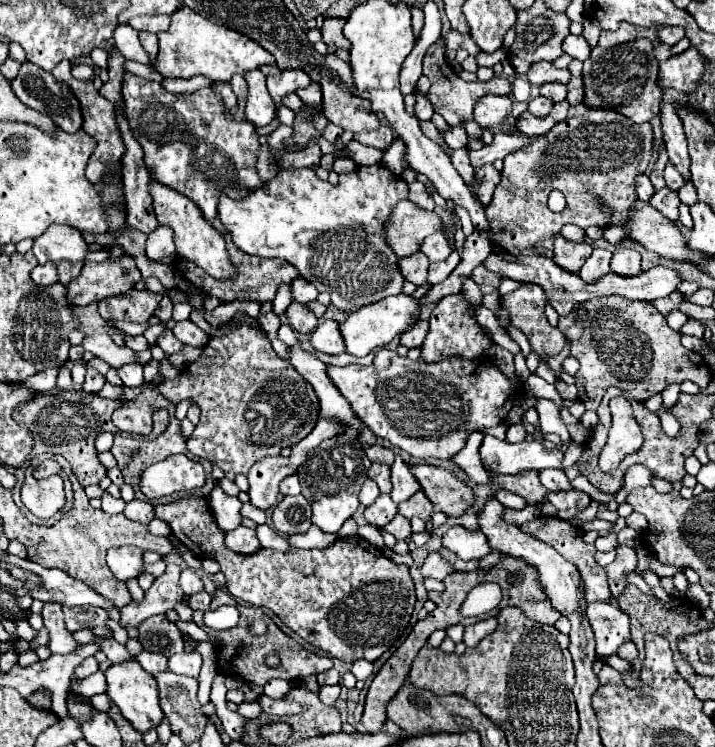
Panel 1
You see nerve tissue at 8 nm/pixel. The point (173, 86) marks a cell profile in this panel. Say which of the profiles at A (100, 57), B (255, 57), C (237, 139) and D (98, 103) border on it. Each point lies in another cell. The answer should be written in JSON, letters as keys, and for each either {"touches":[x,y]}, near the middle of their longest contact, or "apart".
{"A":"apart","B":{"touches":[190,78]},"C":{"touches":[183,93]},"D":"apart"}

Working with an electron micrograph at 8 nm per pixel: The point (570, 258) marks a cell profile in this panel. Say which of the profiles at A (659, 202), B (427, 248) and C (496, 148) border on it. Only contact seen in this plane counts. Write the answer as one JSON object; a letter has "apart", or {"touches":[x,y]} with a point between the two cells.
{"A":"apart","B":"apart","C":"apart"}

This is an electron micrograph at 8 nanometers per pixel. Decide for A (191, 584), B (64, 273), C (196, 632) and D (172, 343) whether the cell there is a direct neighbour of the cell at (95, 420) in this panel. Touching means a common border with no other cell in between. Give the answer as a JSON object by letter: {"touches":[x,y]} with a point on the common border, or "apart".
{"A":"apart","B":"apart","C":"apart","D":"apart"}

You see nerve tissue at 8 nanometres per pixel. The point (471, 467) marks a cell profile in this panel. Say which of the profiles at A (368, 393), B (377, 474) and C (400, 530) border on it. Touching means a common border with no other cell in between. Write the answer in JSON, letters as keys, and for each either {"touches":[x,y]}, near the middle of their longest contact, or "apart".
{"A":{"touches":[465,441]},"B":"apart","C":"apart"}

